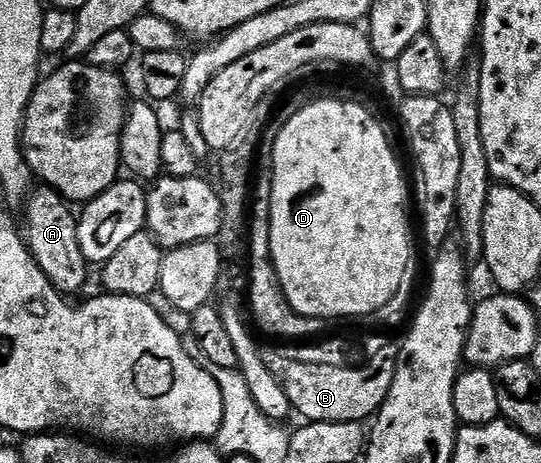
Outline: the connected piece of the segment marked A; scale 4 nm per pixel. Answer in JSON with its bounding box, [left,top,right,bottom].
[25,185,89,296]

